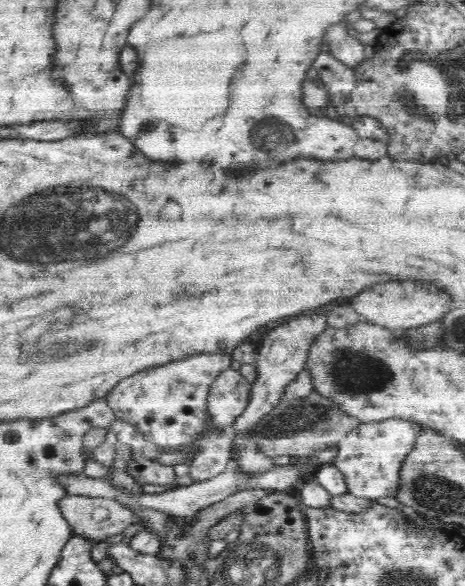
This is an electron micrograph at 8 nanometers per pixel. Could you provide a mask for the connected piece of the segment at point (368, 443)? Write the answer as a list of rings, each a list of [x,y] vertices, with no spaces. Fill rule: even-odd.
[[[402,421],[353,428],[345,440],[337,445],[339,451],[334,462],[334,466],[344,475],[347,493],[370,502],[380,497],[394,496],[401,462],[412,450],[414,437],[422,429]]]

